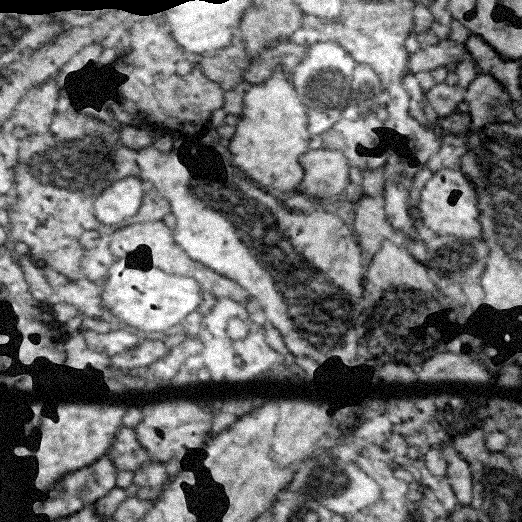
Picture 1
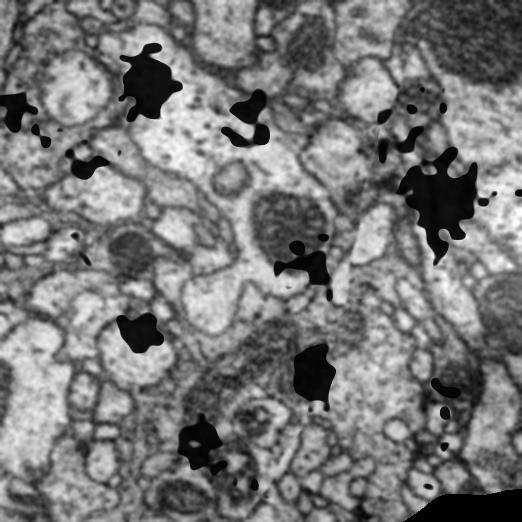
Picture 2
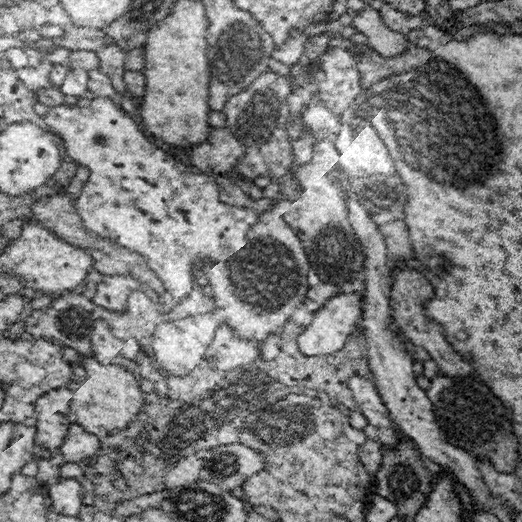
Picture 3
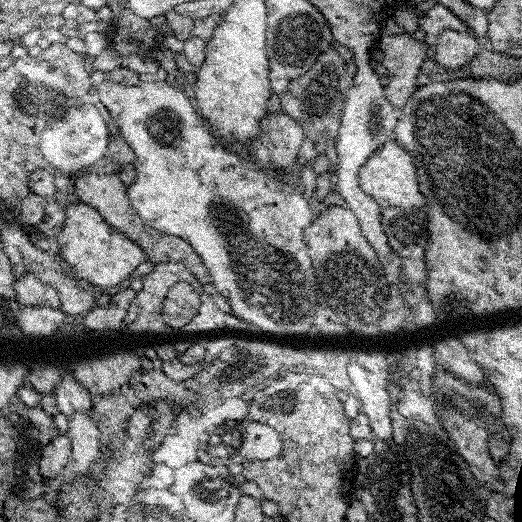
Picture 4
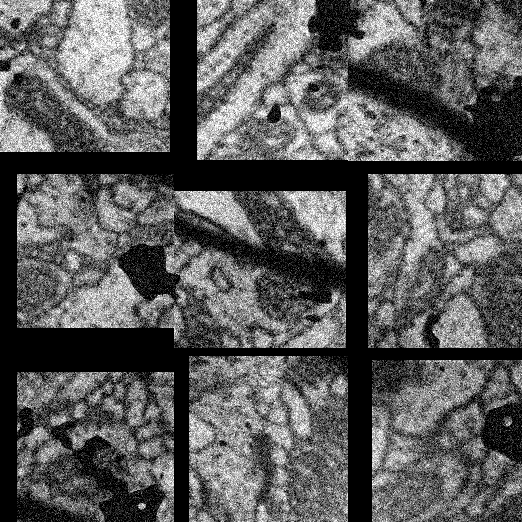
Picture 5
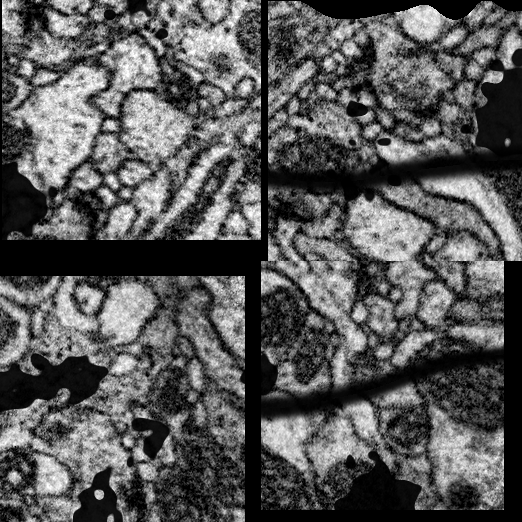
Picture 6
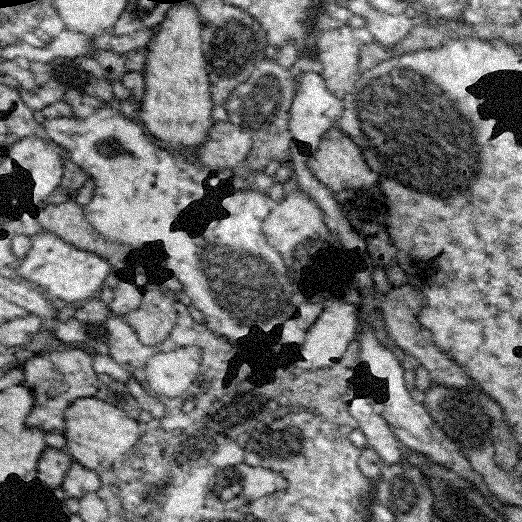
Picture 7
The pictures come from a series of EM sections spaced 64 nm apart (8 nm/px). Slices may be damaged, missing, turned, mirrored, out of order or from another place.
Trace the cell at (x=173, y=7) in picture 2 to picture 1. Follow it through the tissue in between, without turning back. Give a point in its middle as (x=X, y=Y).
(x=234, y=99)

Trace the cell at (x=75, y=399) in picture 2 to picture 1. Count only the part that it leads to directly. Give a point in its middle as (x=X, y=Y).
(x=128, y=455)

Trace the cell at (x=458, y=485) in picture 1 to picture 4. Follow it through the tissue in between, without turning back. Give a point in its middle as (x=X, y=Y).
(x=375, y=401)

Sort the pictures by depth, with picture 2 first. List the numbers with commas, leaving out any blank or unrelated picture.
2, 3, 7, 4, 6, 5, 1

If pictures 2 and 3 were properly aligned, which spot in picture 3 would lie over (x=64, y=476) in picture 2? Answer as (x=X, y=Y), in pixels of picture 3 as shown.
(x=27, y=515)

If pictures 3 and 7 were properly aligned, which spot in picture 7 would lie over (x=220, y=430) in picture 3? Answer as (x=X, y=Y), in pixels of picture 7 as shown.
(x=219, y=455)

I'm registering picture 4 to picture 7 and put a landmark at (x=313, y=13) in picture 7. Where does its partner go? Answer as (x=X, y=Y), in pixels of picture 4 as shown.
(x=382, y=17)

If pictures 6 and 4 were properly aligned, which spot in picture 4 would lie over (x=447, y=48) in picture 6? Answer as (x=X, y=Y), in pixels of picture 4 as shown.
(x=184, y=4)

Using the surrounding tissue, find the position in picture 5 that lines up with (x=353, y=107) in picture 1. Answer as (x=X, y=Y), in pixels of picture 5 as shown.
(x=377, y=225)

